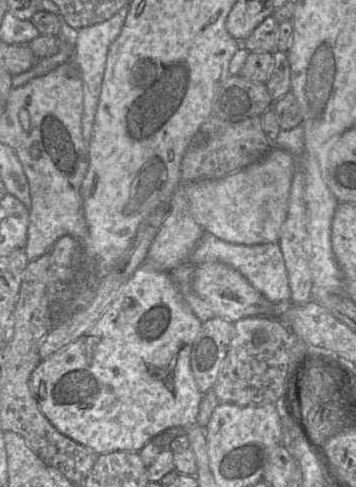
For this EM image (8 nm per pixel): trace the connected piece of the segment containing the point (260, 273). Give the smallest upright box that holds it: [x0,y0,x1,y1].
[170,231,291,323]

